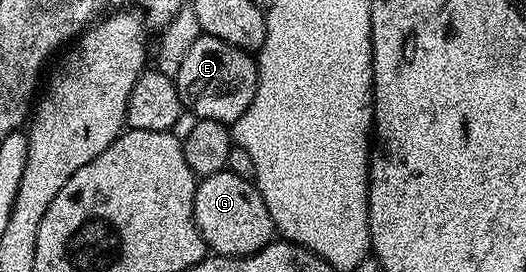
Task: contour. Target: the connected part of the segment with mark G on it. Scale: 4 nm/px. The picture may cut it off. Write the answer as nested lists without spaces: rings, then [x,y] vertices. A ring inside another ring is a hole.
[[[228,170],[203,178],[194,188],[194,220],[207,248],[219,255],[253,255],[275,238],[274,222],[251,180]]]

